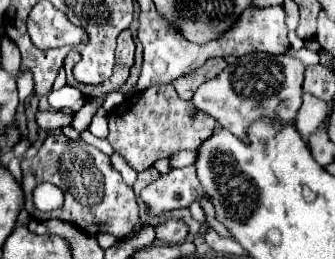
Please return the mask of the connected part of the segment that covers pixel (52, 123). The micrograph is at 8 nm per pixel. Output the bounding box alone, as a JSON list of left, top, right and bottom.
[36,111,72,131]

